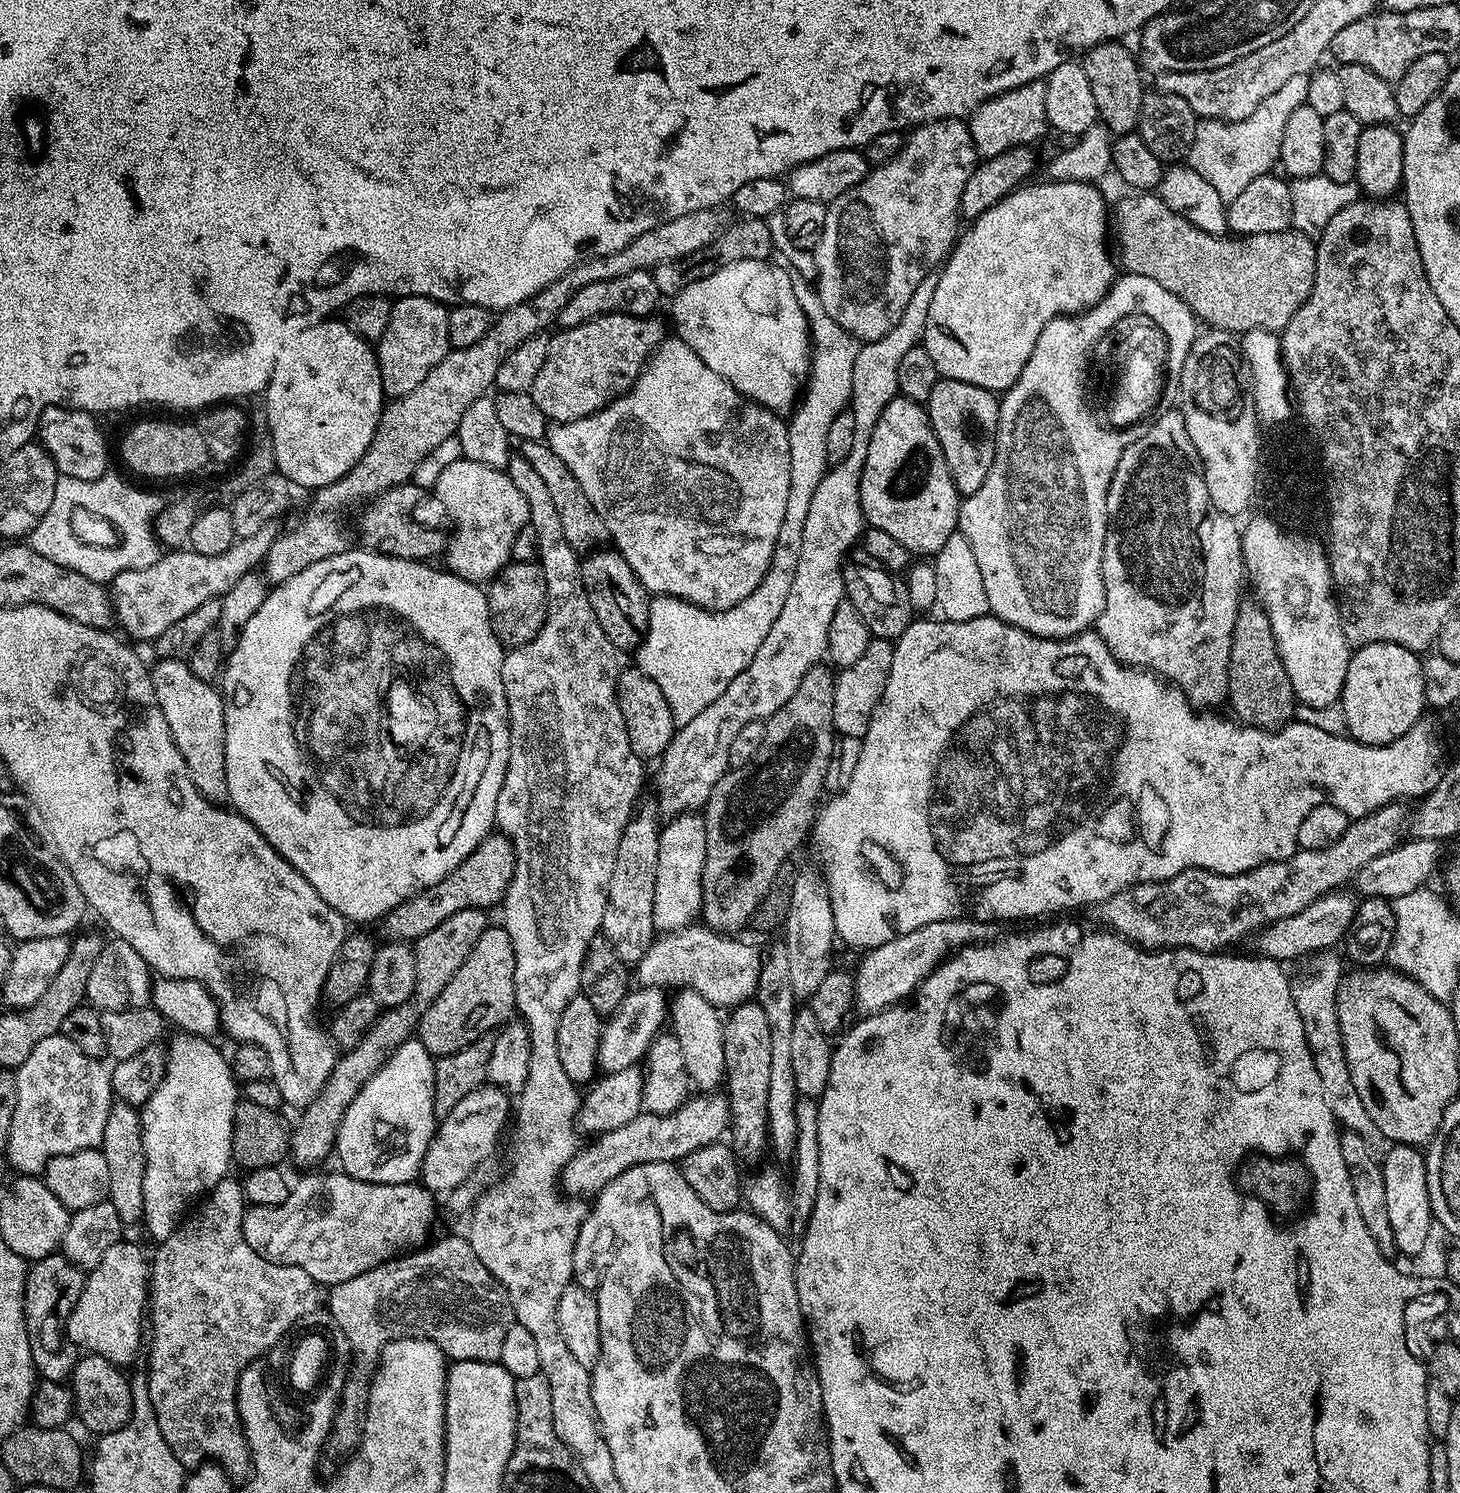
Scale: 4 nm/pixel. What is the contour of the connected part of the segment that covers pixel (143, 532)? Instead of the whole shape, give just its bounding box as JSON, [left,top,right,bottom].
[26,474,162,585]

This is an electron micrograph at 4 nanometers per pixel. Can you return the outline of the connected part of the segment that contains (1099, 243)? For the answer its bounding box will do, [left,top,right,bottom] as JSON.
[922,180,1114,394]

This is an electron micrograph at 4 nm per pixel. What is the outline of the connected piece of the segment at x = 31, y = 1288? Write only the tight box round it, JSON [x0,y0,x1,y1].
[24,1254,85,1382]

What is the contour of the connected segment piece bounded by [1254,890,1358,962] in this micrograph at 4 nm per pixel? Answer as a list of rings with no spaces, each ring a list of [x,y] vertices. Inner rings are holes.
[[[1346,890],[1330,891],[1325,896],[1319,896],[1310,906],[1306,906],[1306,910],[1290,918],[1282,918],[1278,922],[1267,924],[1255,933],[1255,951],[1271,960],[1287,962],[1287,960],[1296,960],[1299,956],[1306,955],[1307,952],[1320,954],[1325,950],[1335,949],[1335,944],[1347,937],[1348,927],[1350,922],[1354,922],[1358,903],[1357,897],[1351,891],[1350,893],[1342,891]]]

